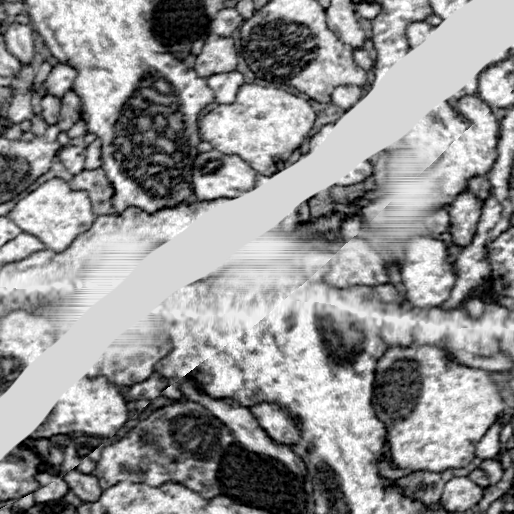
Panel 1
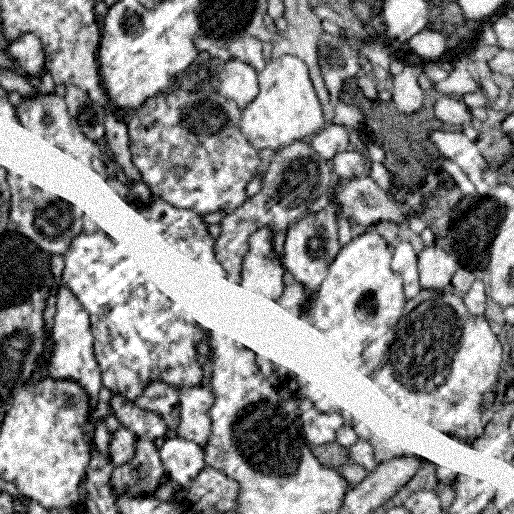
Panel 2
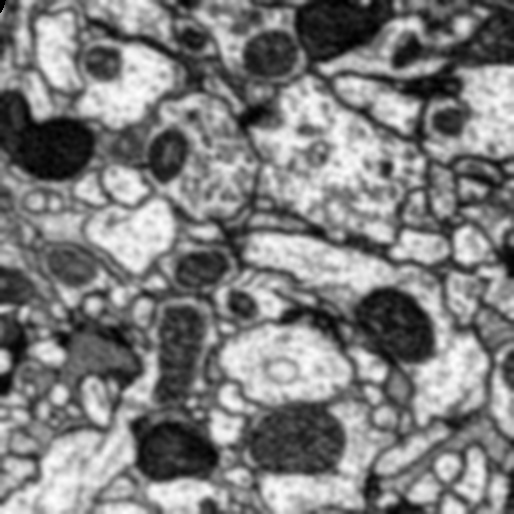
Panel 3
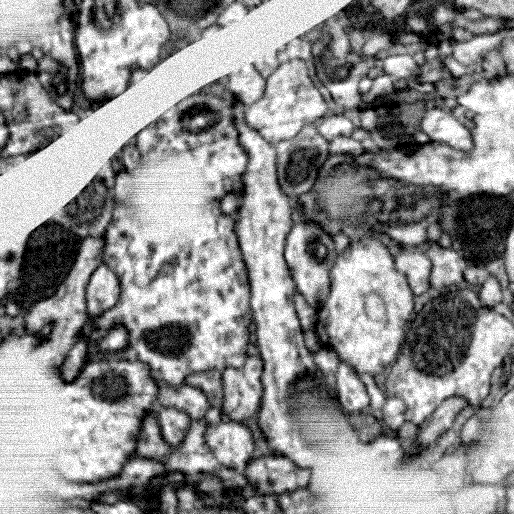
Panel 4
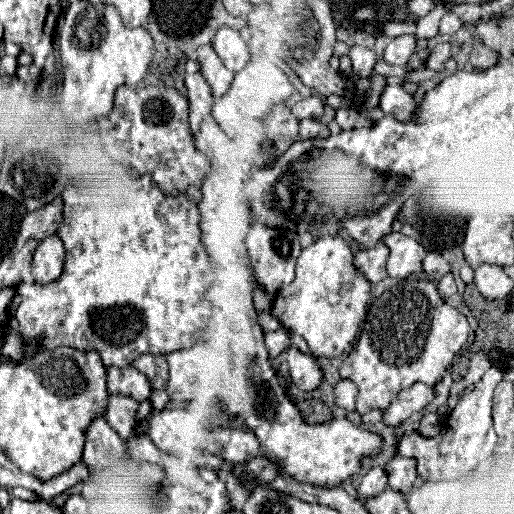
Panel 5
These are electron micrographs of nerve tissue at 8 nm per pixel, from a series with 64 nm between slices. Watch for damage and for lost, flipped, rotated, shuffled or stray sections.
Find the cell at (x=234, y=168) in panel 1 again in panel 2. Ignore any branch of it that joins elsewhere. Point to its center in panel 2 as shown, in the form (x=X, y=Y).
(x=311, y=245)

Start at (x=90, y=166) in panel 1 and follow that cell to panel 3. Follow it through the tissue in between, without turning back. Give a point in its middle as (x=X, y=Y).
(x=144, y=308)

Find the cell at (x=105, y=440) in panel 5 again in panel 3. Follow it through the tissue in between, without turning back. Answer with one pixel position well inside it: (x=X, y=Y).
(x=469, y=166)

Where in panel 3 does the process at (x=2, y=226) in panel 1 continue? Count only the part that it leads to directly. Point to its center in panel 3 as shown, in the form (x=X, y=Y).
(x=87, y=189)

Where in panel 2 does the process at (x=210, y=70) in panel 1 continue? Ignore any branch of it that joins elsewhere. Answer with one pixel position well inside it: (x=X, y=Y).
(x=436, y=270)

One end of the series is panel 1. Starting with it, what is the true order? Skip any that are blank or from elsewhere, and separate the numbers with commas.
1, 5, 4, 3, 2

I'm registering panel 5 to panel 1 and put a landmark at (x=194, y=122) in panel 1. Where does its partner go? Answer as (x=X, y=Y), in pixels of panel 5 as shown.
(x=332, y=236)

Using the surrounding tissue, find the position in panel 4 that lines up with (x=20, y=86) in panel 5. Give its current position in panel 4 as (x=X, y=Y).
(x=35, y=77)

